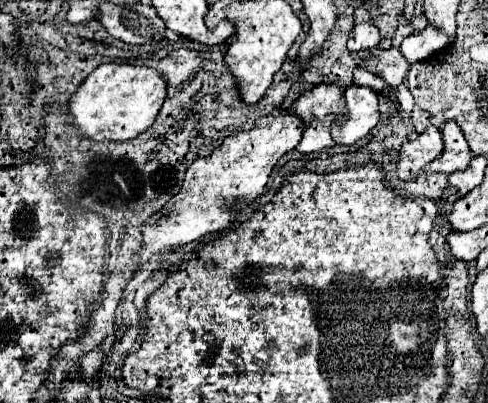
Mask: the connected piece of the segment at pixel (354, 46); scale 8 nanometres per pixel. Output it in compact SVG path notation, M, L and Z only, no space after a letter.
M360 23L352 29L350 37L348 37L348 49L352 53L360 53L360 51L370 51L372 47L376 47L380 43L380 33L372 23Z

